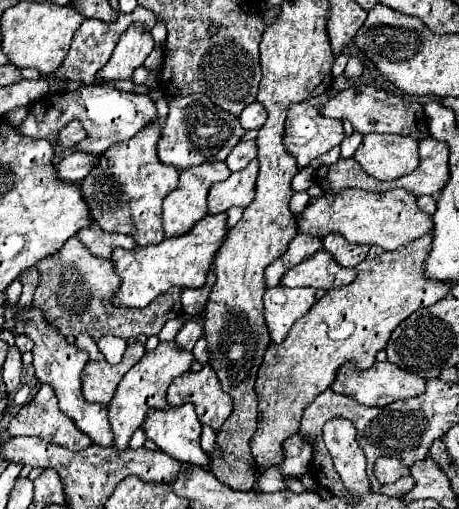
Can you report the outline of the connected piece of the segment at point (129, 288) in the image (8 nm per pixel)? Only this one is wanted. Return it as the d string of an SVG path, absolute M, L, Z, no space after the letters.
M227 214L205 216L193 226L189 234L177 238L165 238L155 246L137 246L133 250L117 248L113 254L115 270L121 278L121 288L115 294L115 304L119 306L147 306L161 292L167 292L171 286L183 288L203 288L207 272L213 264L215 252L221 248L229 232Z

